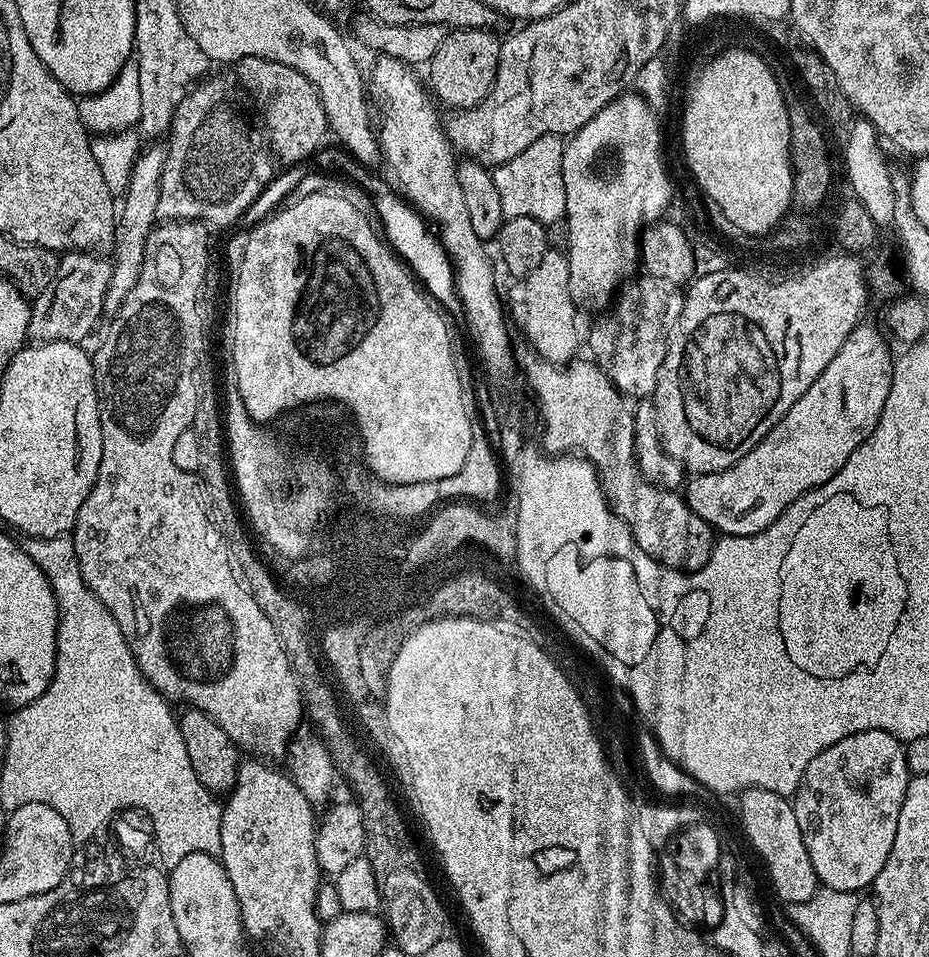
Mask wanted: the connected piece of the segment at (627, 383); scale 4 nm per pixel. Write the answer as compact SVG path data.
M644 274L641 277L641 280L633 279L631 282L625 283L619 289L611 307L599 317L601 320L589 330L588 336L586 332L586 348L588 344L589 350L592 351L591 359L599 364L600 369L612 379L612 385L628 398L651 397L658 382L658 370L662 370L662 362L666 358L668 343L672 340L672 333L675 332L676 323L682 314L685 297L681 285L671 284L657 276Z

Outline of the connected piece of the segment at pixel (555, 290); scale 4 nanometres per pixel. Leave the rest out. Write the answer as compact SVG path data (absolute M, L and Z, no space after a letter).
M549 250L530 270L530 274L519 277L512 288L510 316L518 327L524 331L529 340L531 351L552 364L567 364L577 355L576 347L581 347L582 336L576 333L576 315L578 309L570 294L570 266L563 251Z

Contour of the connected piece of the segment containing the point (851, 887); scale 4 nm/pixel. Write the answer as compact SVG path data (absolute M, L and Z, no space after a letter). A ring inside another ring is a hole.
M862 730L858 734L843 736L834 746L822 750L810 766L806 766L806 774L802 774L802 782L794 795L791 797L794 818L798 818L798 826L802 830L802 842L806 842L806 850L810 853L810 862L814 862L816 879L823 887L833 888L834 890L846 890L847 892L859 893L860 888L875 885L878 878L878 870L886 866L886 858L890 858L890 846L894 846L894 834L898 831L898 814L902 814L902 798L906 798L906 786L910 779L906 754L904 753L905 745L898 738L886 734L886 730Z

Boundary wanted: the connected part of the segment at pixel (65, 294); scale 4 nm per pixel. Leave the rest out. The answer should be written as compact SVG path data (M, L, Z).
M89 250L87 252L64 252L60 256L60 265L52 279L52 286L42 295L31 301L30 322L28 323L28 340L37 344L46 342L70 342L80 344L96 328L96 319L105 315L104 299L110 286L112 264L104 261L100 254Z

